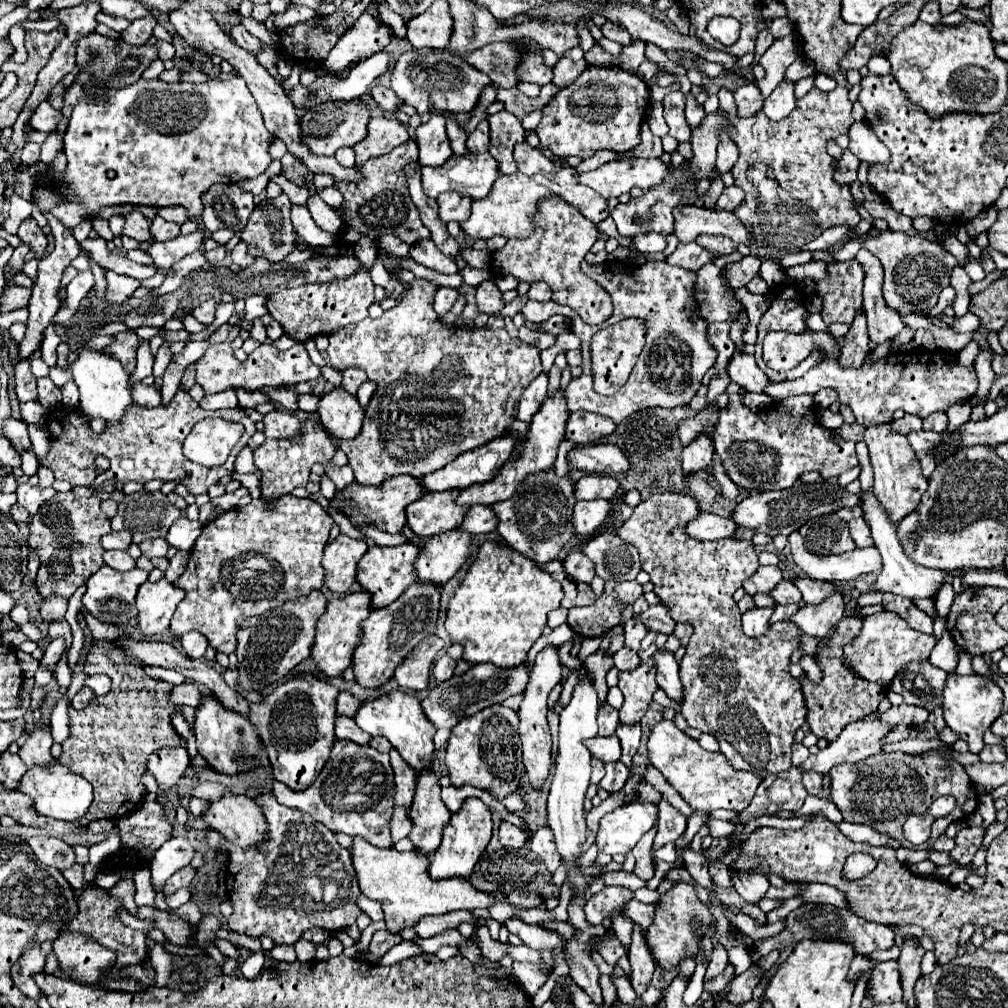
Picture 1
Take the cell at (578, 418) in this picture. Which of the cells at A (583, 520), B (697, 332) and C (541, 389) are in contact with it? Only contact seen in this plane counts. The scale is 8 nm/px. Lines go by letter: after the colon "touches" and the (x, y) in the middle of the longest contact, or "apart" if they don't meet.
A: apart
B: touches (597, 414)
C: apart

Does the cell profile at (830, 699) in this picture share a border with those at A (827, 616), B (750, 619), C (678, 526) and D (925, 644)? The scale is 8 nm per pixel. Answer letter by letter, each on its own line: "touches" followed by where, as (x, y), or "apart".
A: touches (834, 628)
B: apart
C: touches (804, 699)
D: touches (852, 668)

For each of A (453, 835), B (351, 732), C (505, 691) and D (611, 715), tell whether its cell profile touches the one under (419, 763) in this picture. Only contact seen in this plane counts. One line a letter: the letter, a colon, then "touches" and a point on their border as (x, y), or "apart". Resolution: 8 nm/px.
A: apart
B: touches (361, 728)
C: touches (427, 717)
D: apart

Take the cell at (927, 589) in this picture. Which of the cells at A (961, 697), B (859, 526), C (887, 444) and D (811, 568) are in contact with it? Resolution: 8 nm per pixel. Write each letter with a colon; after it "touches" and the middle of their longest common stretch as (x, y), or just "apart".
A: apart
B: touches (869, 529)
C: touches (882, 507)
D: touches (880, 558)

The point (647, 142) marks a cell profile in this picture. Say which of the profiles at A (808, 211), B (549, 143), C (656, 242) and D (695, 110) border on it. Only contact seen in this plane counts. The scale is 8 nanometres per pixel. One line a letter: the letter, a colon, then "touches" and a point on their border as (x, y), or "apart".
A: apart
B: touches (639, 139)
C: apart
D: apart

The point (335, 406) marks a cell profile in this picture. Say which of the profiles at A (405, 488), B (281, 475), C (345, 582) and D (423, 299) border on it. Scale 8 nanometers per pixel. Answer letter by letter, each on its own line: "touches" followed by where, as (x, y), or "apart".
A: apart
B: touches (329, 435)
C: apart
D: touches (358, 432)

